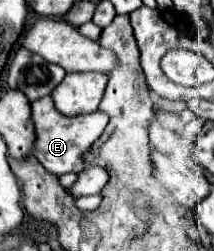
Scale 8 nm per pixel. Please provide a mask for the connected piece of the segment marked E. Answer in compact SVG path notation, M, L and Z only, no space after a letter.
M45 96L41 100L31 102L31 120L35 124L33 156L53 174L67 174L67 172L79 174L85 168L83 154L103 134L109 116L105 112L97 110L91 114L81 114L81 116L69 118L69 116L63 116L61 112L55 110L51 96Z

